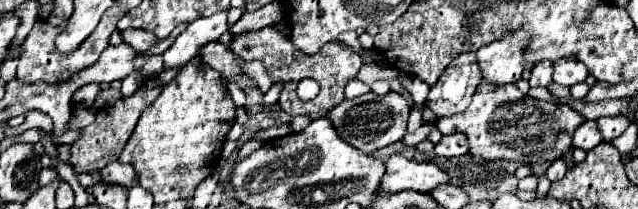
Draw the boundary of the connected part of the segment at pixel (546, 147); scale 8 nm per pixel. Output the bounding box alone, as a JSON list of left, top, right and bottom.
[435,85,583,163]

